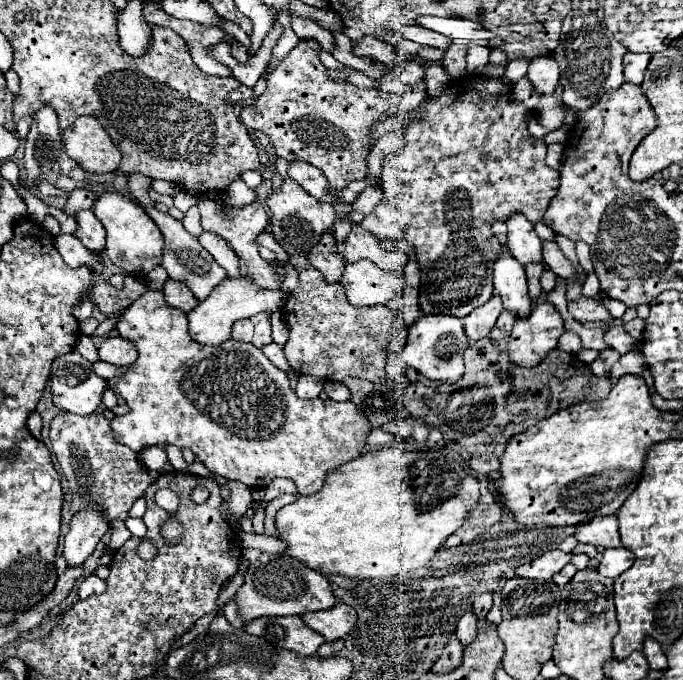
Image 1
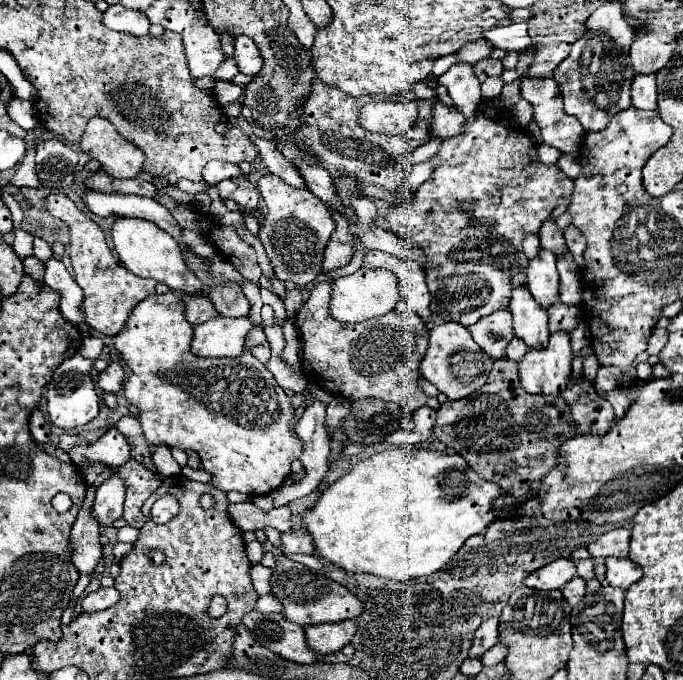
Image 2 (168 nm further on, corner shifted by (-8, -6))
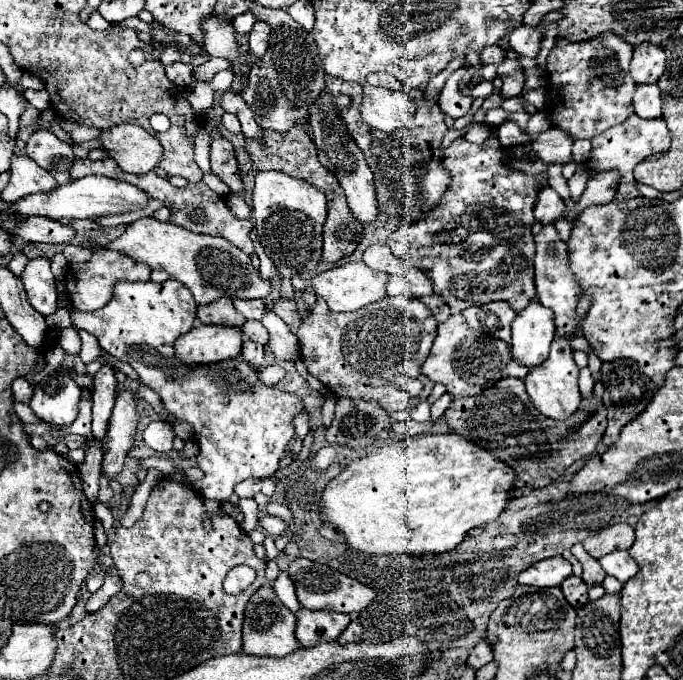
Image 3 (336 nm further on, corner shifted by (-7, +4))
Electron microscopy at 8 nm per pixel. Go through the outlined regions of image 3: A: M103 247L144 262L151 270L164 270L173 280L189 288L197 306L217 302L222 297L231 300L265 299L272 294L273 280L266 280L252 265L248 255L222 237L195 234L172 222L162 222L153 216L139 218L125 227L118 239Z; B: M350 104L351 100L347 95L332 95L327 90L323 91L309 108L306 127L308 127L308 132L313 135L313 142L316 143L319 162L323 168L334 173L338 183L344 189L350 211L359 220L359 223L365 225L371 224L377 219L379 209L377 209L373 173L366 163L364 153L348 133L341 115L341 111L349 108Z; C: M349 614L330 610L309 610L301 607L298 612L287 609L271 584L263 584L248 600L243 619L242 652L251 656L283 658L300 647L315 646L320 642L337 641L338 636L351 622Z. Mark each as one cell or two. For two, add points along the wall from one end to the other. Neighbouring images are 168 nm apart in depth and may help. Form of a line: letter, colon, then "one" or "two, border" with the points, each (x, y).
A: one
B: one
C: two, border (295, 613), (293, 635), (301, 646)

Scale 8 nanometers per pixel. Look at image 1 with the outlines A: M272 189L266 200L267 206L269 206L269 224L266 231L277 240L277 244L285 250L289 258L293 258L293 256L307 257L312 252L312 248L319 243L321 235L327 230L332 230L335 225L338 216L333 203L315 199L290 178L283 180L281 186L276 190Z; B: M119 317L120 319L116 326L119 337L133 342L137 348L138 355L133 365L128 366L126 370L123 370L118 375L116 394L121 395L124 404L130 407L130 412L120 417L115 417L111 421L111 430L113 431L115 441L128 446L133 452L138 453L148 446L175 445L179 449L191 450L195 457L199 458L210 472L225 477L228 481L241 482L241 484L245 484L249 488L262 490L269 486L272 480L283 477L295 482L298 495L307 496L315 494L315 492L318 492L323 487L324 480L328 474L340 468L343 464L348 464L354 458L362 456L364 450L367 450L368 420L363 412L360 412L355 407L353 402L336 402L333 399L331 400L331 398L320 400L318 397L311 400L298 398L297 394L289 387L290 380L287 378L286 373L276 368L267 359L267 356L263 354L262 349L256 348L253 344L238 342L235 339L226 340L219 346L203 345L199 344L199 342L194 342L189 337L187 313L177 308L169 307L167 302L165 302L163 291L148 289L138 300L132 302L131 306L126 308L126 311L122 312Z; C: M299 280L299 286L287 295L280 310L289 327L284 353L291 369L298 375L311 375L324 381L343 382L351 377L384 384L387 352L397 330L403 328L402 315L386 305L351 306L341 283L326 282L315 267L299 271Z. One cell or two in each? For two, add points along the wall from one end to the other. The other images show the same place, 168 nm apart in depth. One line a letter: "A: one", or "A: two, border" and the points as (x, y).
A: one
B: one
C: one

